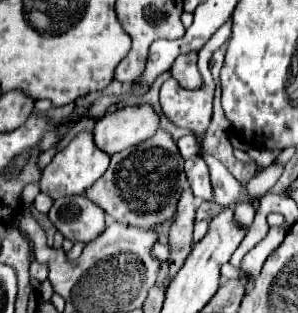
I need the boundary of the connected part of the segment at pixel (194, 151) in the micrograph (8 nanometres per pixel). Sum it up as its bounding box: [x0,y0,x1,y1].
[177,135,200,158]

